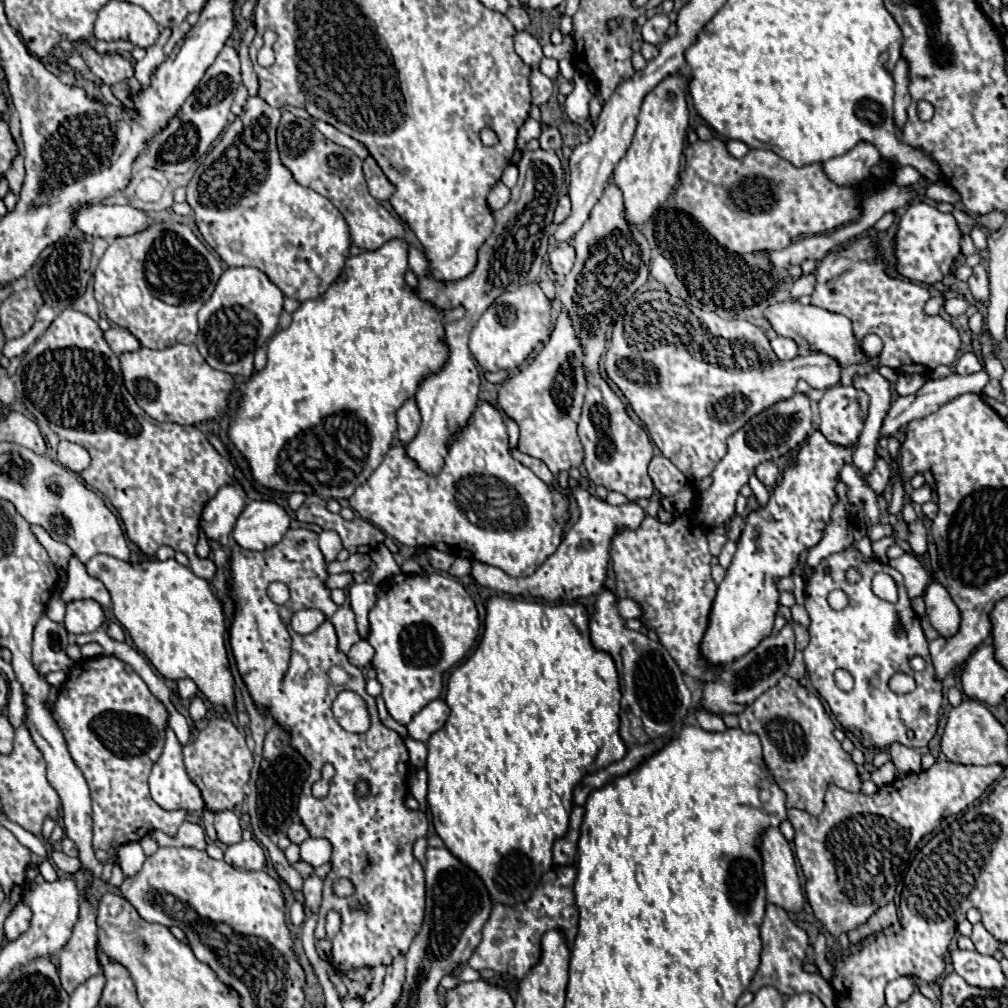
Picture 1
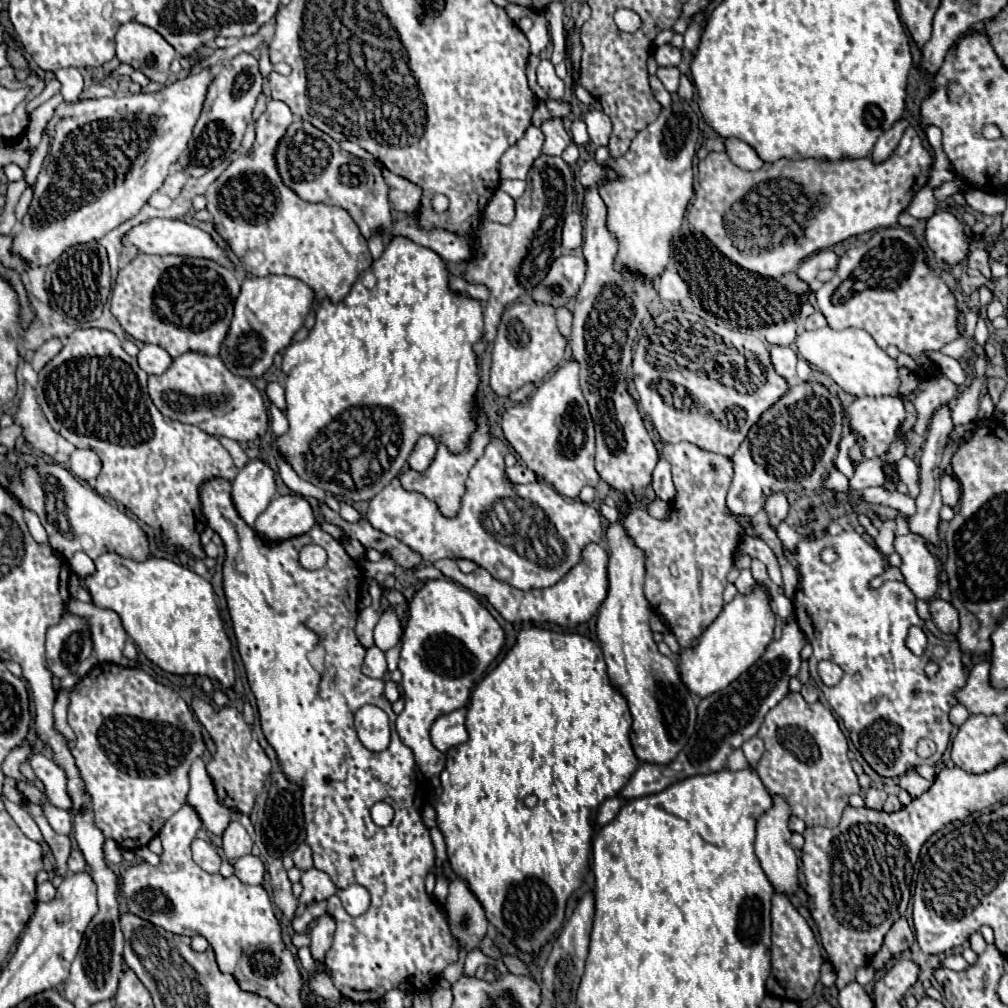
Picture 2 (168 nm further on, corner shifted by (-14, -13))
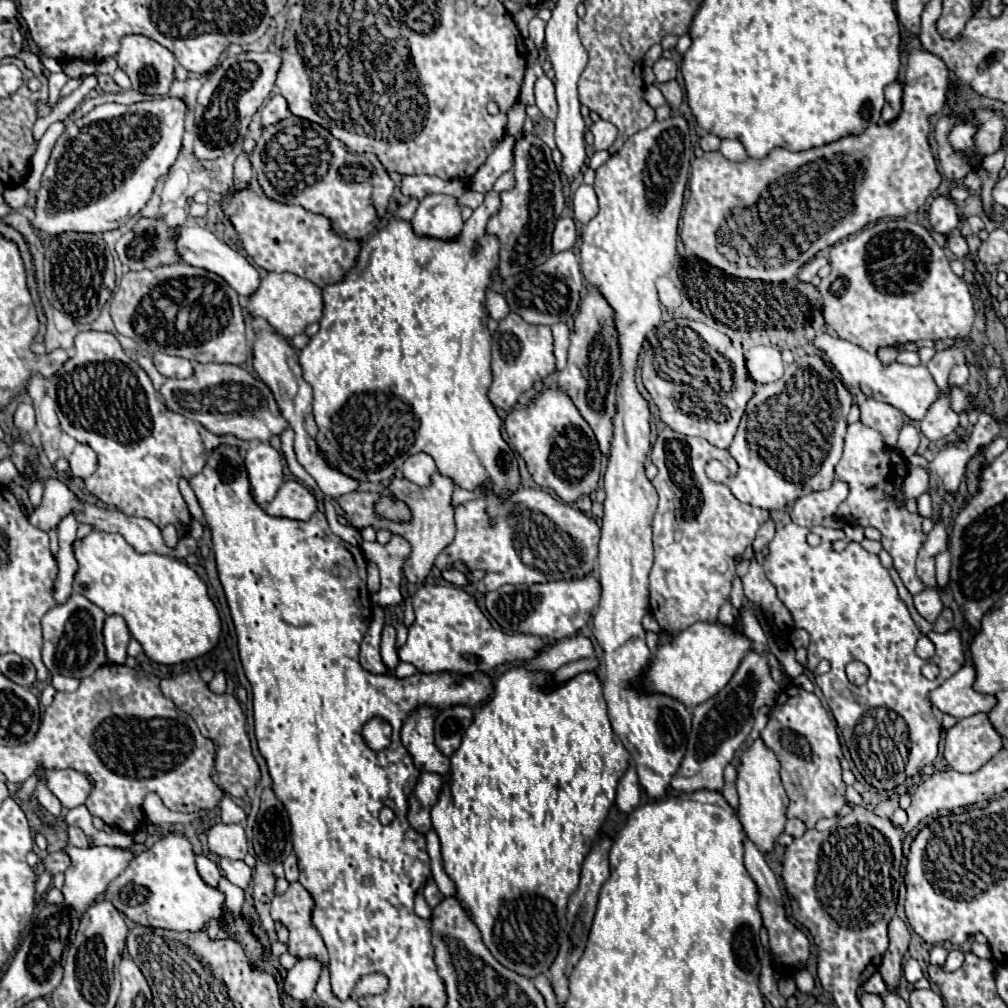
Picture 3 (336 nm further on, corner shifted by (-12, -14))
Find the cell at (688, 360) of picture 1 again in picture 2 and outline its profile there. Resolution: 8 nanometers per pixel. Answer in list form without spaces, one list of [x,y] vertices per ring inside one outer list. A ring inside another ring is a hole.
[[[664,311],[644,327],[634,349],[632,375],[640,405],[650,415],[654,429],[664,443],[690,441],[704,451],[720,453],[724,457],[732,457],[748,435],[748,429],[760,421],[760,413],[770,409],[790,389],[790,383],[772,369],[766,343],[748,331],[734,333],[726,327],[710,325],[702,317],[686,311]]]

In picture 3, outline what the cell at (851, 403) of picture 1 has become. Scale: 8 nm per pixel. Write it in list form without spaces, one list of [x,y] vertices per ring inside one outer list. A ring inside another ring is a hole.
[[[868,398],[866,402],[860,404],[860,422],[878,430],[884,438],[884,444],[888,448],[894,448],[898,442],[898,434],[904,424],[904,418],[902,418],[902,412],[896,410],[894,406]]]

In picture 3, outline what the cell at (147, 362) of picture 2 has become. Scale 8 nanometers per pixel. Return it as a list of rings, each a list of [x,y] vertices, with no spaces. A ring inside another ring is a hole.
[[[154,352],[152,358],[154,358],[158,372],[164,374],[166,378],[188,378],[190,374],[194,374],[194,362],[190,362],[186,358],[168,356],[162,352]]]

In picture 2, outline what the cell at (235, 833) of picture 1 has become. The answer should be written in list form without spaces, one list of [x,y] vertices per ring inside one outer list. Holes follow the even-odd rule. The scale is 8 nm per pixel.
[[[232,821],[228,829],[222,835],[222,849],[228,857],[228,861],[234,861],[238,857],[244,857],[252,851],[252,841],[250,835],[246,833],[244,825],[240,821]]]

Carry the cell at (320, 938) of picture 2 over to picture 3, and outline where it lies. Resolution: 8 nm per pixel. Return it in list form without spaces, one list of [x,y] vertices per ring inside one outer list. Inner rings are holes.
[[[316,958],[298,960],[284,978],[284,992],[294,1000],[308,1000],[314,994],[314,986],[320,976],[320,962]]]

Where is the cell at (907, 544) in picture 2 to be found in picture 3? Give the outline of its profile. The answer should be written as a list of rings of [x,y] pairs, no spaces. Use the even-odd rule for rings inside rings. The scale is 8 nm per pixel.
[[[862,422],[848,424],[846,438],[844,438],[844,452],[838,466],[834,468],[834,480],[840,478],[840,482],[846,482],[850,486],[850,494],[838,510],[838,518],[842,516],[844,520],[852,520],[854,524],[860,524],[862,528],[874,526],[882,532],[884,550],[892,556],[894,568],[902,584],[914,596],[926,588],[916,576],[916,568],[914,568],[916,554],[922,542],[926,540],[926,534],[922,532],[922,516],[910,514],[902,506],[902,500],[904,500],[902,488],[904,488],[906,474],[908,474],[906,458],[900,452],[888,448],[880,432],[864,426]],[[896,462],[900,462],[900,468],[896,466]],[[894,478],[902,478],[902,486]]]

